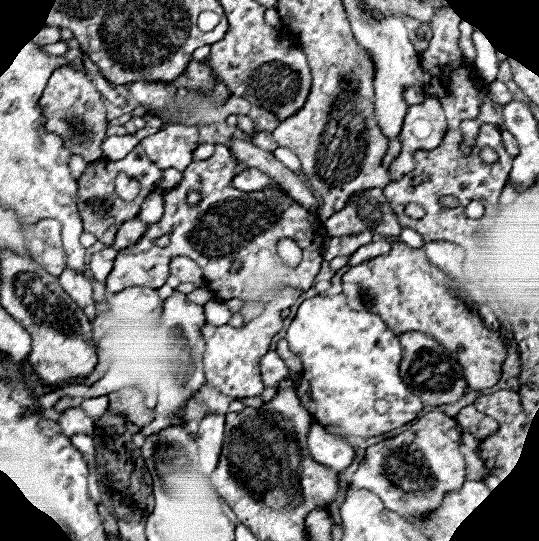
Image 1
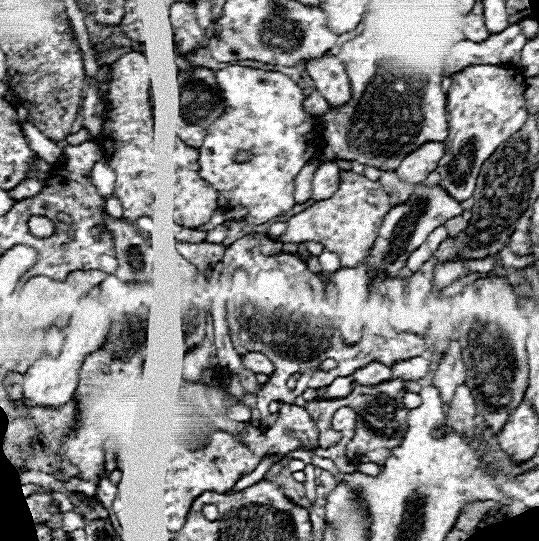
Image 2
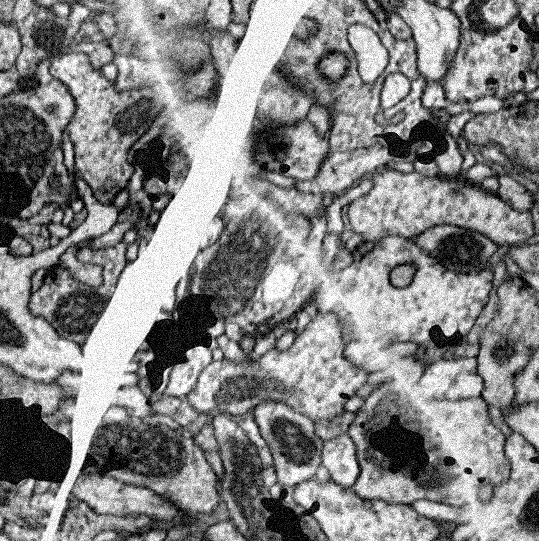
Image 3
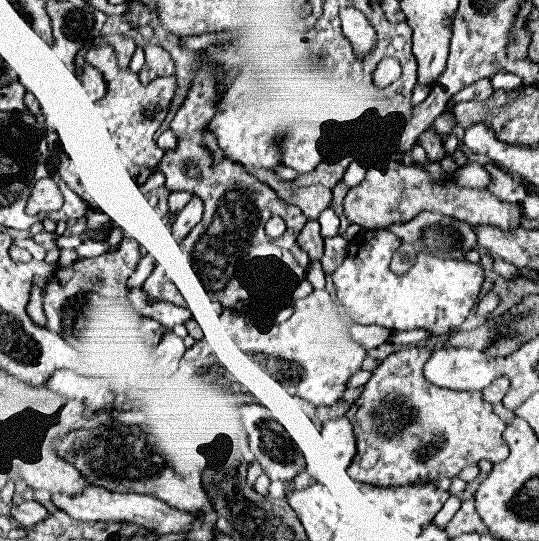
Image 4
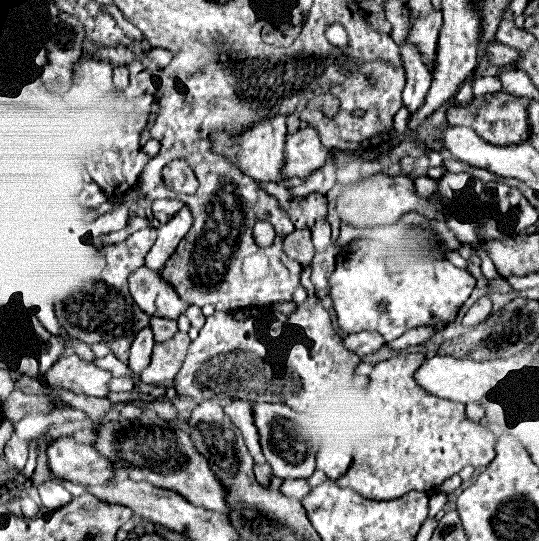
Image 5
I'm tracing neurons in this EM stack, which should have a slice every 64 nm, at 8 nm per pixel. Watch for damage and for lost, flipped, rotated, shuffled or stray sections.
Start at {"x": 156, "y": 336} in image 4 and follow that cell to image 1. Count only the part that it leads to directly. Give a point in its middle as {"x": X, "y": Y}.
{"x": 131, "y": 233}

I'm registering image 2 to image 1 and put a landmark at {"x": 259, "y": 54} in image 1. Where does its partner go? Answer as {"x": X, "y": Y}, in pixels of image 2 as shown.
{"x": 185, "y": 453}

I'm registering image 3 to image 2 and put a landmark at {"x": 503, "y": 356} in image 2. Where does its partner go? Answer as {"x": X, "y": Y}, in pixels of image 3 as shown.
{"x": 132, "y": 459}

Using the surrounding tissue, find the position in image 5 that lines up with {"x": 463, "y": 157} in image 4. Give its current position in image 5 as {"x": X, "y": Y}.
{"x": 453, "y": 164}

